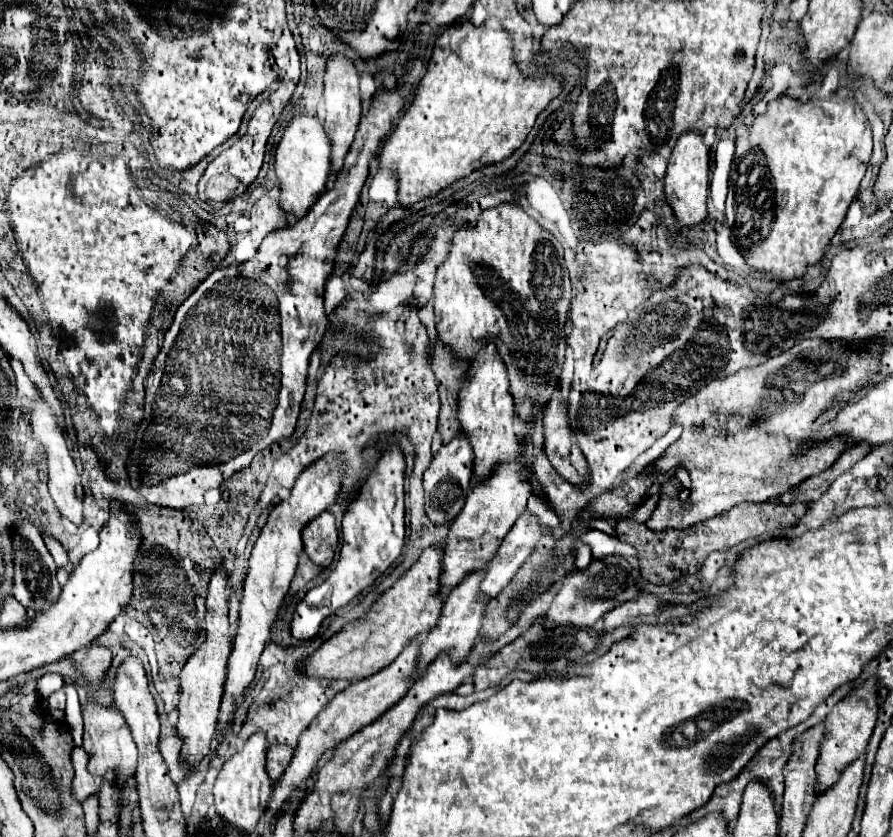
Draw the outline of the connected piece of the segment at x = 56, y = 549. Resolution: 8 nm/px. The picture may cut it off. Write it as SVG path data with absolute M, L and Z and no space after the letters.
M42 535L42 538L48 548L50 554L52 555L57 568L66 568L69 563L69 558L66 550L61 546L61 544L50 538L49 536Z

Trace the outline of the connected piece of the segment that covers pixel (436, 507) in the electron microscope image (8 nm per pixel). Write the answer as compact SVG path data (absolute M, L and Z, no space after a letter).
M460 432L456 438L452 438L444 448L438 450L434 456L430 468L424 472L424 506L426 506L426 516L436 524L450 524L462 510L466 496L470 492L470 478L472 478L472 462L474 462L474 452L470 450L468 438Z

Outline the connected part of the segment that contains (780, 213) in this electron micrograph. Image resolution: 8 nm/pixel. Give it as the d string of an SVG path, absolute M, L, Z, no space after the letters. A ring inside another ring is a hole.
M778 98L772 102L768 104L766 114L756 116L754 126L750 128L750 136L736 140L736 156L730 170L726 198L726 224L732 230L734 244L744 256L746 264L766 278L786 284L794 278L802 278L808 266L814 266L822 260L826 246L844 222L848 206L856 198L872 158L872 126L862 106L854 106L850 100L812 100L806 106L792 98ZM756 184L758 208L754 210L752 198L756 202ZM754 222L760 224L760 228L752 228Z

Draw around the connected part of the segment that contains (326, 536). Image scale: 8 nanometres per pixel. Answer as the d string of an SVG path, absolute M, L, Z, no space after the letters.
M324 512L318 518L314 518L304 528L302 542L304 542L304 552L310 556L314 564L322 568L330 566L338 546L338 530L334 516L330 512Z

